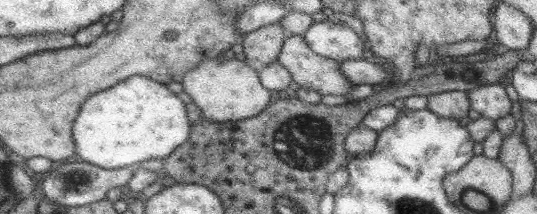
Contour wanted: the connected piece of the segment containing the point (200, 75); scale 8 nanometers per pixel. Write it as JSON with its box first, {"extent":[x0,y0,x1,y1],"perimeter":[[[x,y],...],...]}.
{"extent":[182,58,275,123],"perimeter":[[[235,58],[229,60],[204,59],[197,67],[183,76],[182,85],[184,92],[201,109],[201,117],[215,123],[252,118],[259,115],[275,98],[271,91],[261,86],[257,71],[245,61]]]}

